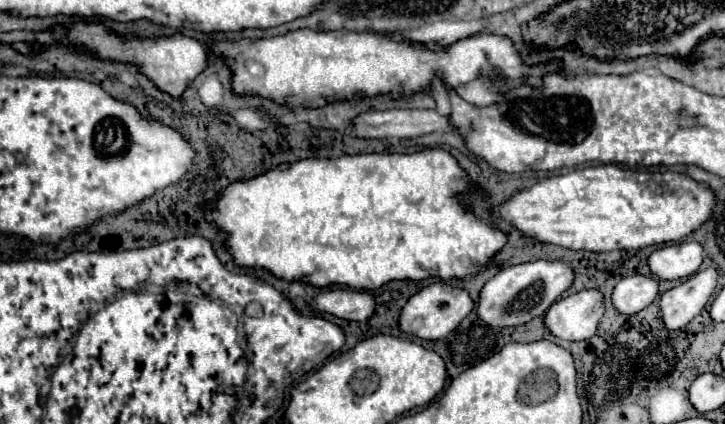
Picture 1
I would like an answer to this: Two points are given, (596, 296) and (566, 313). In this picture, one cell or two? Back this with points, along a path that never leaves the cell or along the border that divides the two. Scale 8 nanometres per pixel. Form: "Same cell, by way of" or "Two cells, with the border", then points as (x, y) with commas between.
Same cell, by way of (581, 308)

